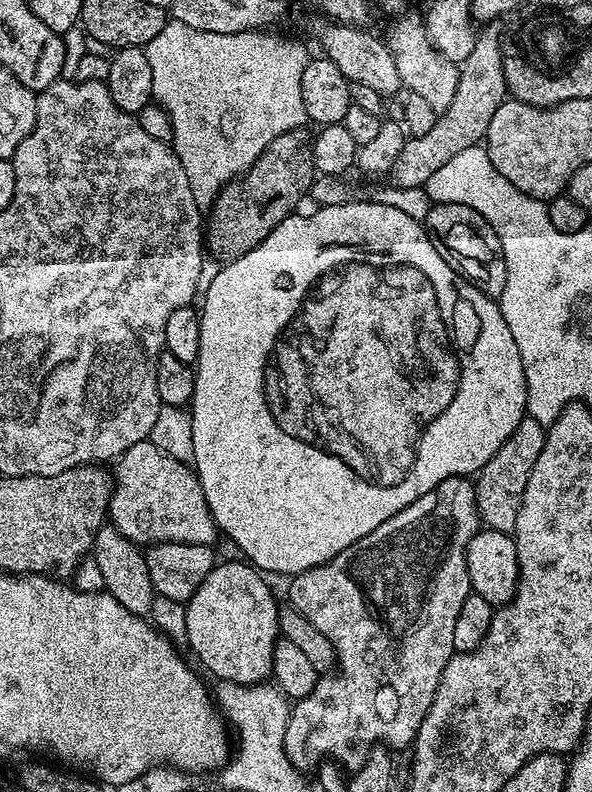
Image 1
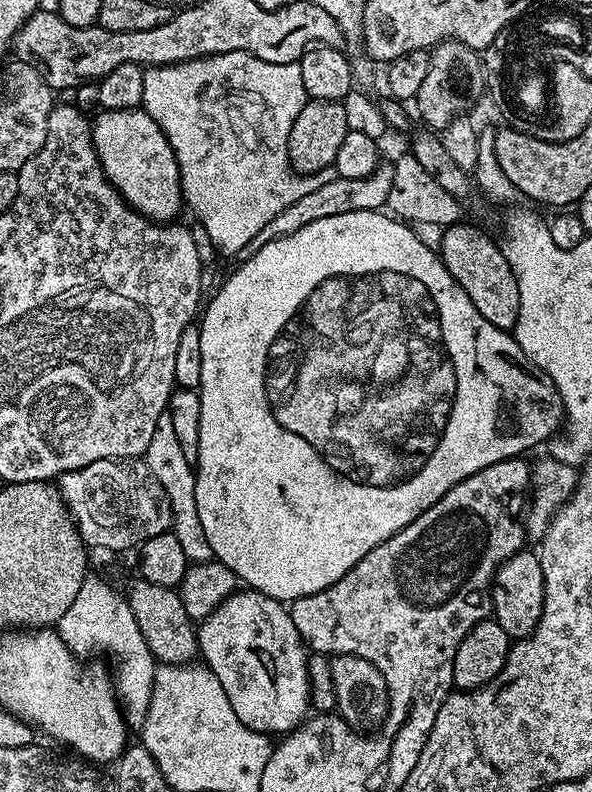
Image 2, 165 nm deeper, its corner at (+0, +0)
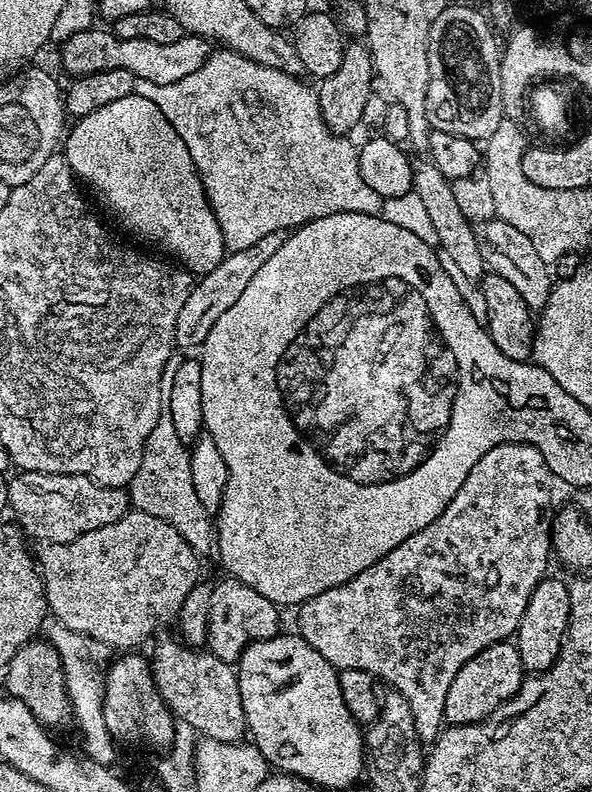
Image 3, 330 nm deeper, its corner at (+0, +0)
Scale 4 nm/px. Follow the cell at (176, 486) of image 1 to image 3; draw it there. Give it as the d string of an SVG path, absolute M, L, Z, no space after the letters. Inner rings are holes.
M53 472L15 473L16 477L8 480L8 508L13 512L15 523L29 537L32 536L44 544L61 544L78 538L83 532L98 530L98 526L110 526L110 522L118 522L130 511L129 493L124 488L111 488L105 484L97 484L89 476L71 476L70 474L54 474Z

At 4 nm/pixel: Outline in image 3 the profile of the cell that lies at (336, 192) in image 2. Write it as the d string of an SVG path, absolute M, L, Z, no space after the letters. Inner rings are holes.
M275 231L266 234L260 241L246 246L243 250L228 252L214 270L210 270L209 274L197 279L175 322L175 345L179 349L185 350L184 348L194 347L197 349L204 344L206 335L210 334L215 322L218 322L222 318L222 314L226 310L230 310L235 302L238 302L239 295L246 290L251 279L262 268L263 263L282 246L286 236L285 232Z

